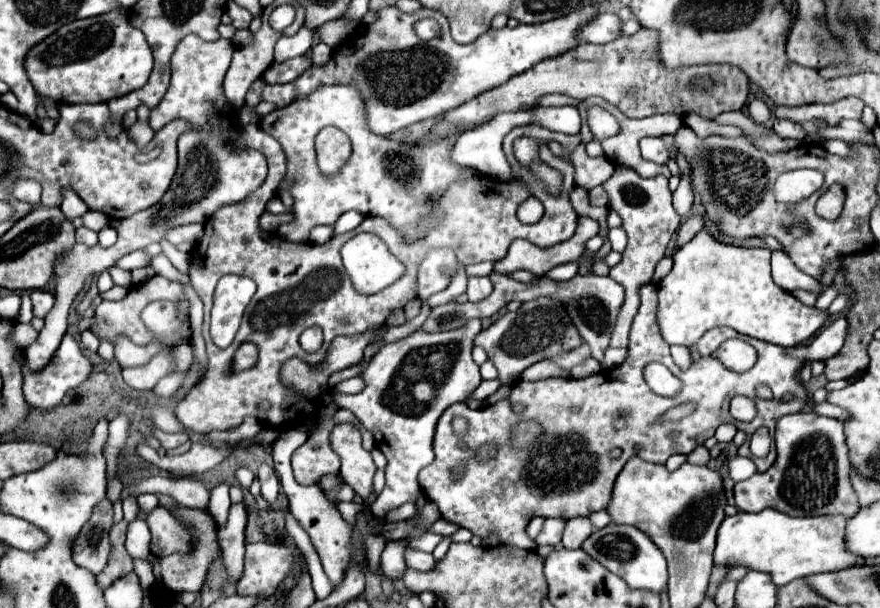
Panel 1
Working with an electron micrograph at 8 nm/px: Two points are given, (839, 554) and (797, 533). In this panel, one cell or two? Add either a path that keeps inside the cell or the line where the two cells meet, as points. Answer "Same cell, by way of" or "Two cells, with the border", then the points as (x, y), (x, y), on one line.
Same cell, by way of (818, 544)

